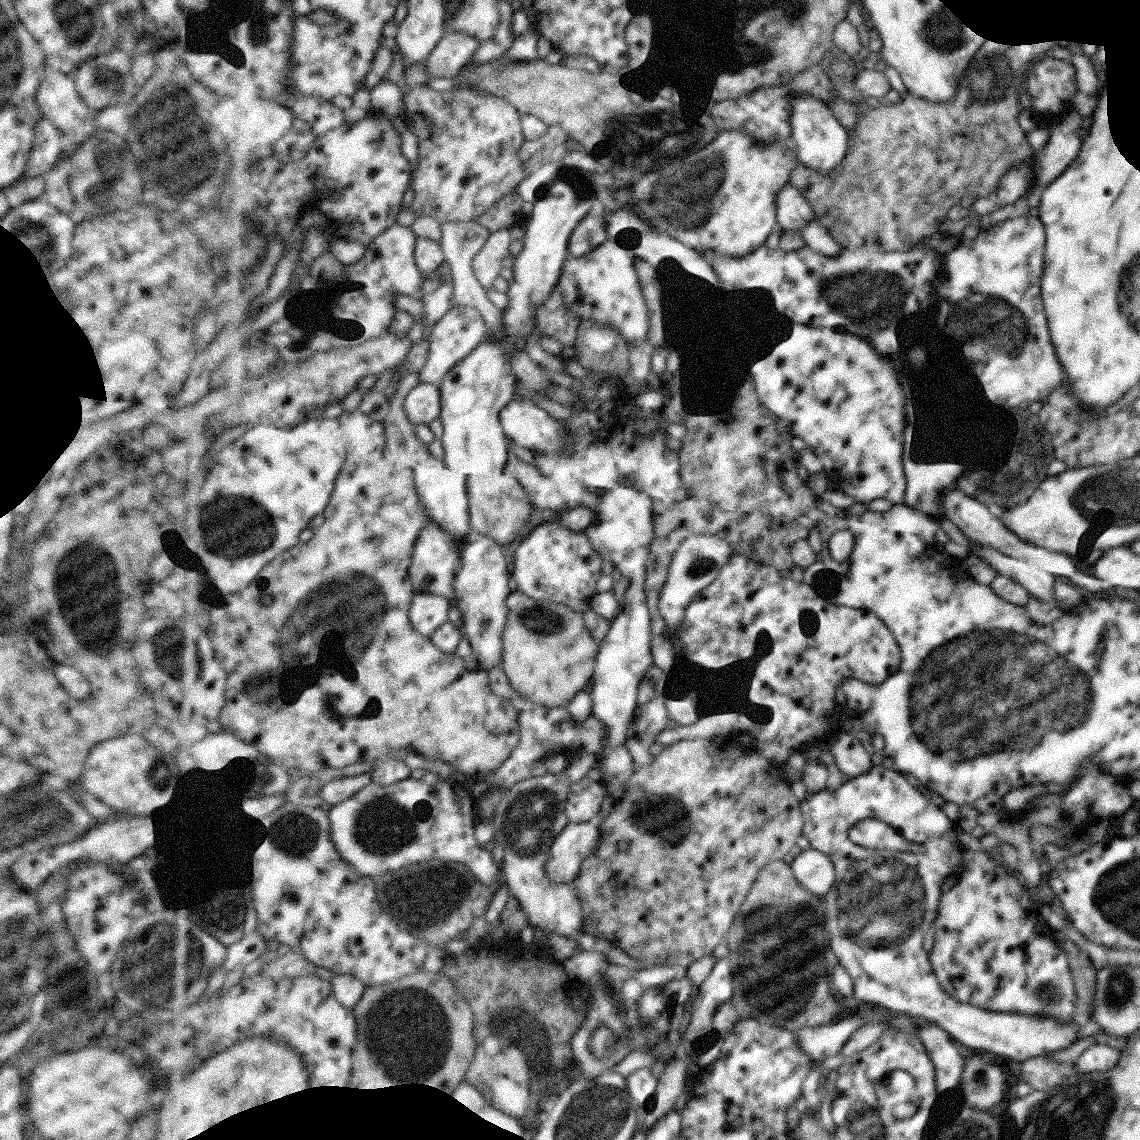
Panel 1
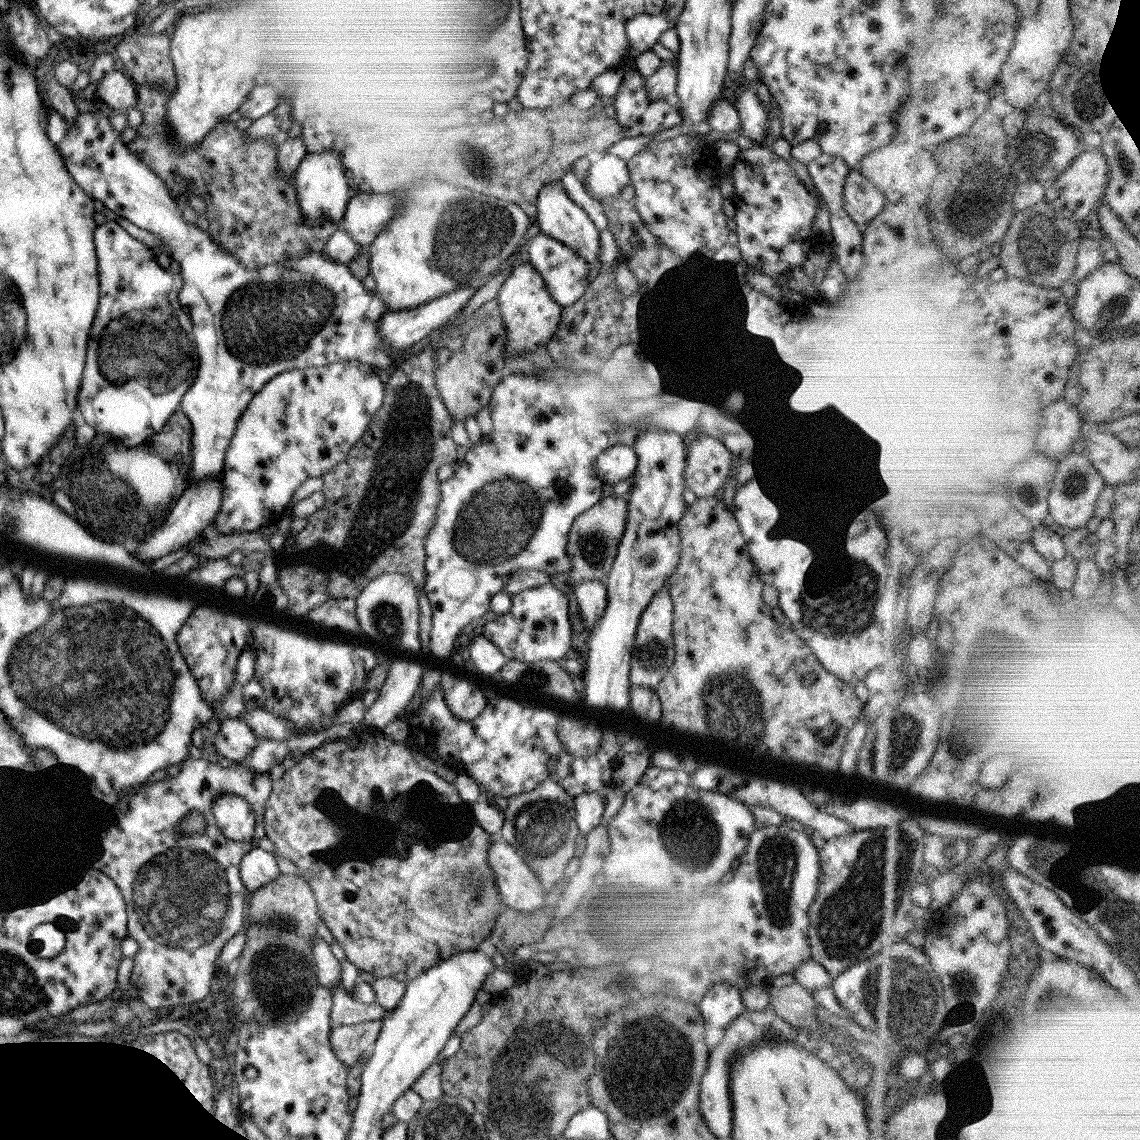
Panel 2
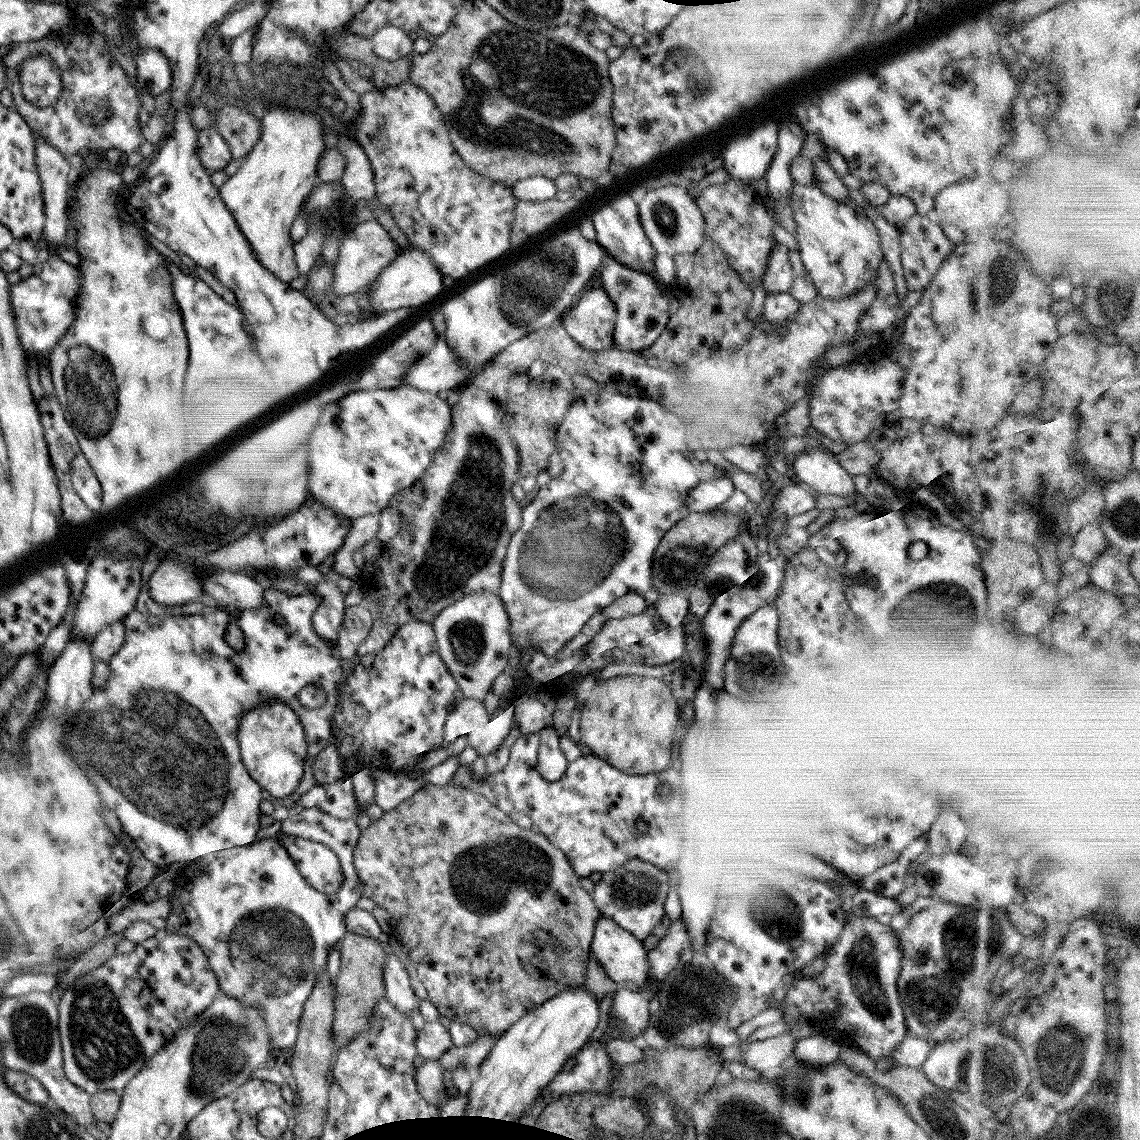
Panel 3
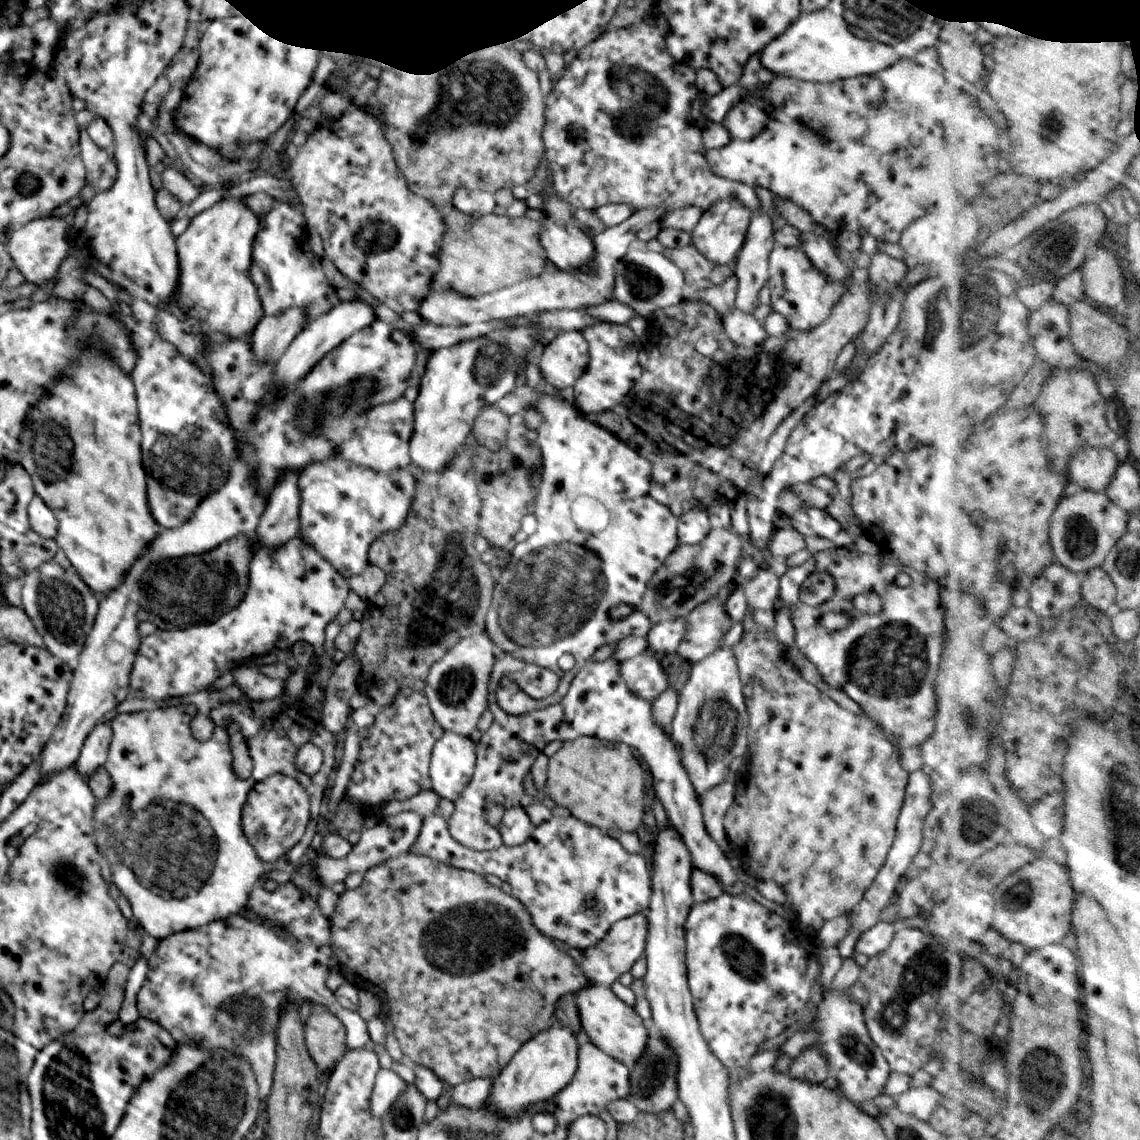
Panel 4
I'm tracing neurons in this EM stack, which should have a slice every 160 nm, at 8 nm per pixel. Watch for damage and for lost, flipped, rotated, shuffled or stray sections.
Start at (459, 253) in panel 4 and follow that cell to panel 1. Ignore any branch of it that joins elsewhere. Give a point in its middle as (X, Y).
(595, 108)

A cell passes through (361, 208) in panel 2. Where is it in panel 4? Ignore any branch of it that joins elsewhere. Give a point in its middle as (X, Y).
(568, 289)

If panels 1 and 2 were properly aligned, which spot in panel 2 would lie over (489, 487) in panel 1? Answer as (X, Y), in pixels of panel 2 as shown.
(597, 548)

